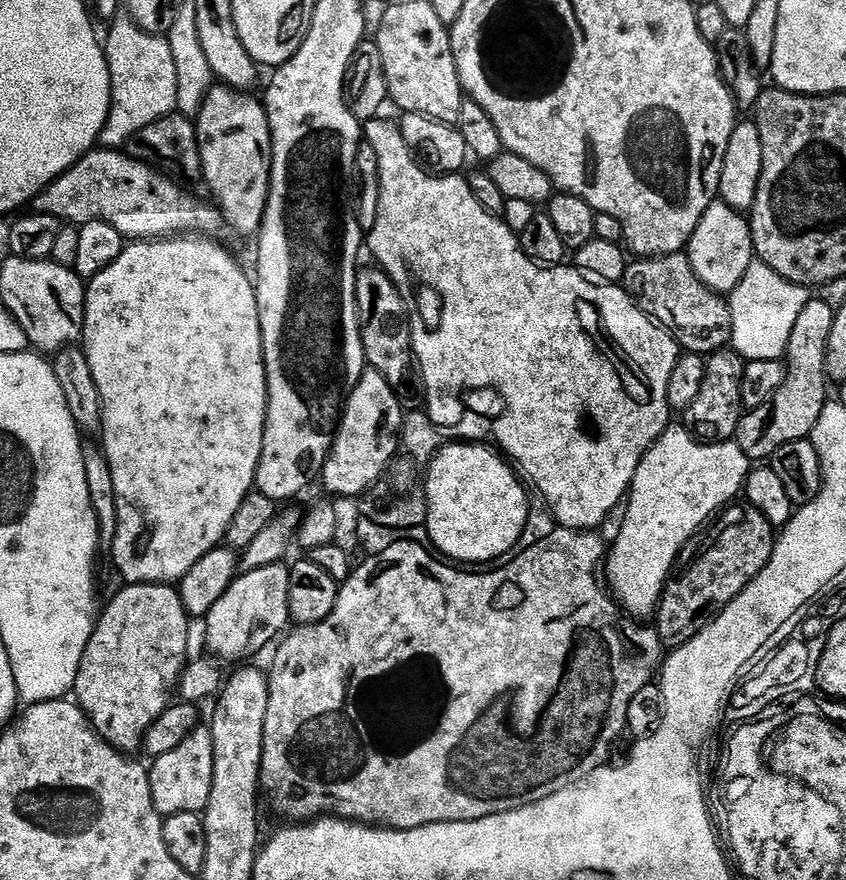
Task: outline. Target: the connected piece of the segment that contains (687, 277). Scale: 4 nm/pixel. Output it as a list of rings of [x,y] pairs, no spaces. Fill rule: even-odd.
[[[669,252],[647,258],[636,258],[629,263],[622,281],[622,287],[647,316],[673,333],[681,349],[701,354],[711,354],[723,349],[732,339],[732,319],[727,299],[713,292],[694,274],[694,266],[684,252]]]

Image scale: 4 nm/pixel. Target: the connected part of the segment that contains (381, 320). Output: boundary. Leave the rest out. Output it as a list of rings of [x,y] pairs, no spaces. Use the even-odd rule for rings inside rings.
[[[379,266],[361,267],[356,274],[356,321],[360,323],[360,337],[367,367],[378,370],[386,378],[386,386],[402,401],[403,407],[416,410],[421,407],[424,379],[416,362],[412,345],[412,323],[408,307],[397,290],[396,283]]]

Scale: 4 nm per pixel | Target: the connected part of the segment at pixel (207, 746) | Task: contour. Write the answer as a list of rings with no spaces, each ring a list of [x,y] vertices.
[[[197,726],[193,732],[186,734],[174,750],[166,750],[166,754],[155,757],[148,768],[150,794],[154,798],[154,806],[160,811],[161,817],[167,818],[183,812],[203,813],[204,807],[210,802],[210,790],[214,786],[214,738],[211,727]]]

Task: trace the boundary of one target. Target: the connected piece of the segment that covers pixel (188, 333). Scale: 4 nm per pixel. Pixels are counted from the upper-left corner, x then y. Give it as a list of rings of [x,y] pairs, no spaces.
[[[196,236],[196,237],[194,237],[194,238],[193,238],[193,240],[180,240],[180,239],[184,239],[184,238],[153,238],[153,239],[150,239],[150,240],[142,240],[142,241],[139,241],[139,242],[132,242],[132,243],[129,243],[129,244],[128,244],[128,245],[127,245],[127,246],[125,246],[125,248],[124,248],[124,249],[123,249],[123,250],[122,250],[122,254],[118,254],[118,258],[117,258],[117,259],[116,259],[116,260],[115,260],[115,261],[114,261],[114,262],[110,262],[110,266],[106,266],[106,270],[102,270],[102,271],[101,271],[101,272],[100,272],[100,273],[99,273],[99,274],[98,274],[98,275],[96,275],[96,277],[95,277],[95,278],[93,278],[93,279],[92,279],[92,280],[89,280],[89,281],[87,281],[87,284],[86,284],[86,295],[85,295],[85,297],[84,297],[84,335],[83,335],[83,337],[82,337],[82,347],[83,347],[83,350],[84,350],[84,353],[85,353],[85,354],[86,354],[86,358],[87,358],[87,359],[88,359],[88,361],[89,361],[89,362],[90,362],[90,371],[92,371],[92,372],[93,372],[93,374],[94,374],[94,382],[98,382],[98,394],[102,394],[102,441],[103,441],[103,440],[104,440],[104,445],[102,445],[102,451],[103,451],[103,453],[104,453],[104,457],[106,457],[106,459],[108,459],[108,465],[109,465],[109,466],[110,466],[110,474],[114,474],[114,494],[115,494],[115,495],[116,495],[116,497],[117,497],[117,498],[118,498],[118,534],[117,534],[117,535],[116,535],[116,537],[115,537],[115,538],[114,538],[114,542],[113,542],[113,543],[112,543],[112,546],[111,546],[111,549],[110,549],[110,555],[112,555],[112,560],[113,560],[113,562],[114,562],[114,563],[116,563],[116,568],[117,568],[117,570],[118,570],[118,571],[120,571],[120,576],[121,576],[121,578],[122,578],[122,579],[124,579],[124,581],[123,581],[123,583],[124,583],[124,584],[125,584],[125,585],[130,585],[130,584],[172,584],[172,583],[173,583],[173,582],[177,582],[177,581],[176,581],[176,580],[180,580],[180,581],[183,581],[183,580],[184,580],[184,579],[185,579],[185,577],[187,577],[187,575],[188,575],[188,572],[189,572],[189,570],[191,570],[191,568],[192,568],[192,567],[193,567],[193,566],[194,566],[194,562],[198,562],[198,558],[202,558],[202,557],[203,557],[203,556],[205,556],[205,554],[206,554],[206,553],[207,553],[207,552],[209,552],[209,550],[210,550],[210,549],[212,549],[212,548],[215,548],[215,547],[217,547],[217,545],[219,545],[219,544],[220,544],[220,543],[221,543],[221,541],[223,541],[223,540],[224,540],[224,539],[225,539],[225,537],[227,537],[227,535],[228,535],[228,527],[229,527],[229,526],[230,526],[230,522],[231,522],[231,521],[232,521],[232,519],[233,519],[233,518],[234,518],[234,514],[238,514],[238,506],[242,506],[242,502],[243,502],[243,501],[244,501],[244,500],[245,500],[245,499],[246,499],[246,497],[248,497],[248,494],[249,494],[249,492],[251,492],[251,491],[253,491],[253,488],[254,488],[254,485],[255,485],[255,483],[256,483],[256,471],[257,471],[257,470],[258,470],[258,462],[259,462],[259,461],[260,461],[260,459],[261,459],[261,458],[262,458],[262,438],[263,438],[263,437],[264,437],[264,431],[265,431],[265,430],[266,430],[266,414],[267,414],[267,413],[268,413],[268,379],[267,379],[267,378],[266,378],[266,366],[265,366],[265,365],[264,365],[264,343],[263,343],[263,342],[262,342],[262,326],[261,326],[261,325],[260,325],[260,315],[259,315],[259,314],[258,314],[258,298],[257,298],[257,297],[256,297],[256,285],[255,285],[255,283],[254,283],[254,280],[253,280],[253,277],[252,277],[252,276],[251,276],[251,275],[249,275],[249,273],[248,273],[248,276],[247,276],[247,274],[246,274],[246,273],[244,273],[244,268],[243,268],[243,266],[242,266],[242,265],[240,265],[240,264],[239,264],[239,262],[238,262],[238,261],[236,261],[236,260],[235,260],[235,258],[234,258],[234,257],[232,257],[232,256],[231,256],[231,254],[230,254],[230,253],[228,253],[228,252],[227,252],[227,250],[226,250],[226,249],[224,249],[224,248],[223,248],[223,246],[222,246],[222,245],[220,245],[220,244],[219,244],[219,242],[218,242],[218,241],[216,241],[216,240],[211,240],[211,238],[210,238],[210,237],[208,237],[208,236]]]

